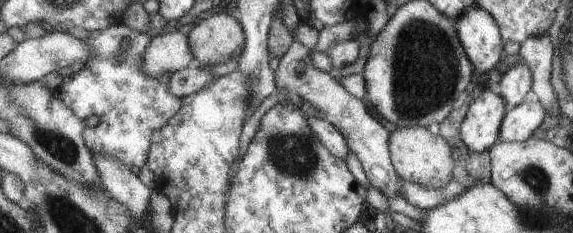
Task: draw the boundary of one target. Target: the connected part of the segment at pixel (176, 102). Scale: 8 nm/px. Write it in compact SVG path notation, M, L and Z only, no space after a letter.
M124 23L114 24L100 31L92 30L84 41L90 44L93 56L85 61L83 69L64 78L62 85L56 89L58 97L85 121L87 126L83 136L94 155L109 155L130 167L135 165L140 168L148 164L155 131L162 129L183 106L183 98L171 92L171 77L174 72L149 76L145 70L143 57L147 54L152 38L147 32L132 29Z

